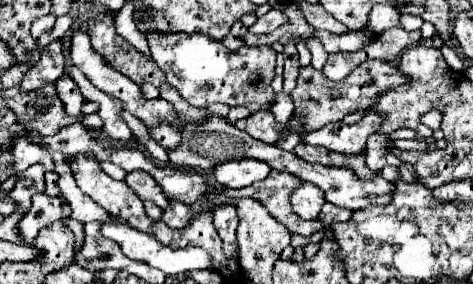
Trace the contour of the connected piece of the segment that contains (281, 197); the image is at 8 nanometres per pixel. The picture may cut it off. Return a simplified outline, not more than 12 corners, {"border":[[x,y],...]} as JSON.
{"border":[[288,172],[244,190],[218,190],[228,198],[254,198],[290,232],[312,236],[312,226],[292,212],[288,198],[300,182]]}

